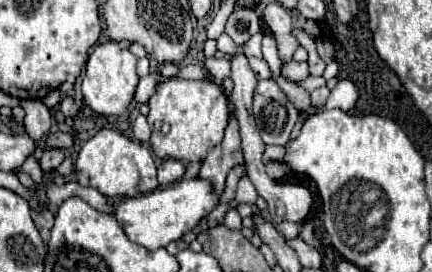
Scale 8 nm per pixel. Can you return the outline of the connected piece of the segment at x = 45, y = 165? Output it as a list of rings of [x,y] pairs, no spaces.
[[[49,148],[49,150],[45,150],[45,152],[43,152],[43,156],[41,156],[41,160],[39,160],[41,170],[43,170],[43,172],[57,170],[57,168],[59,168],[59,164],[63,162],[63,158],[65,158],[63,150],[57,150],[57,148]]]

